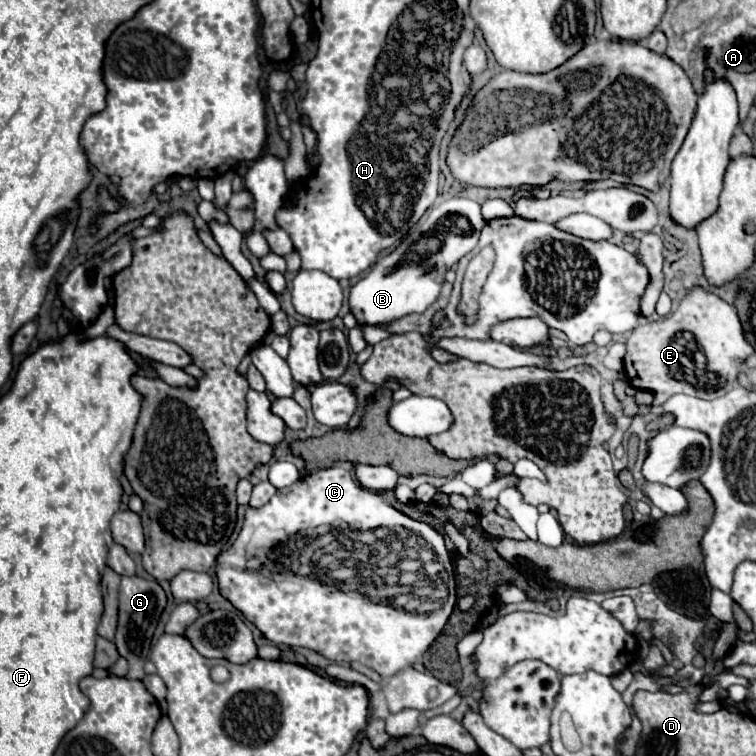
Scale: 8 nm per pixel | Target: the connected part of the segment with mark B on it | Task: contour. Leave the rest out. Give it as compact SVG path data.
M453 197L433 207L425 221L419 221L401 245L389 255L381 257L353 287L349 293L349 309L359 327L381 325L411 315L423 313L433 305L445 283L447 267L455 265L463 255L473 251L485 221L479 205L465 197Z

